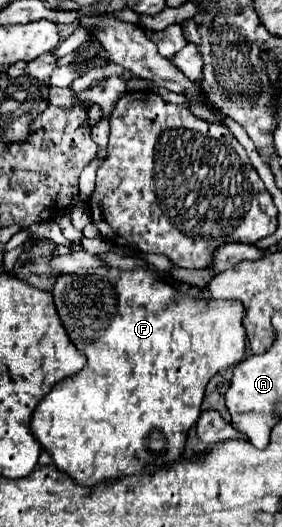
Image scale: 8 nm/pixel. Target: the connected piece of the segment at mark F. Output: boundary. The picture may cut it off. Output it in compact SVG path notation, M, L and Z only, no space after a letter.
M96 268L96 270L90 270L90 276L60 274L60 276L56 276L56 282L52 286L52 296L54 296L58 316L60 316L70 340L88 358L86 368L82 368L78 374L72 374L72 376L60 380L50 390L50 394L44 396L40 406L36 406L32 422L30 422L32 434L42 444L42 448L50 452L50 456L54 458L54 464L60 470L68 472L76 482L80 482L84 486L94 486L96 482L102 482L102 480L116 480L116 478L130 476L130 474L142 474L142 472L146 472L146 466L156 468L156 466L168 464L172 460L178 460L182 450L184 450L186 434L196 424L196 420L200 416L200 404L202 404L204 388L206 388L208 380L218 370L234 366L234 364L244 360L244 352L246 352L246 330L242 324L244 322L244 304L236 302L236 300L190 298L190 296L182 294L174 284L166 282L156 270L150 270L150 268L136 268L130 272L120 272L114 268Z

